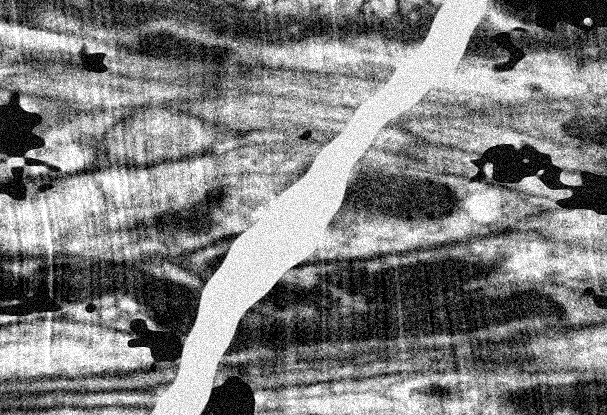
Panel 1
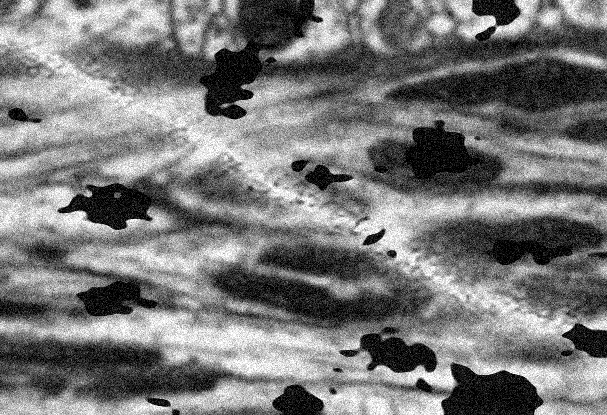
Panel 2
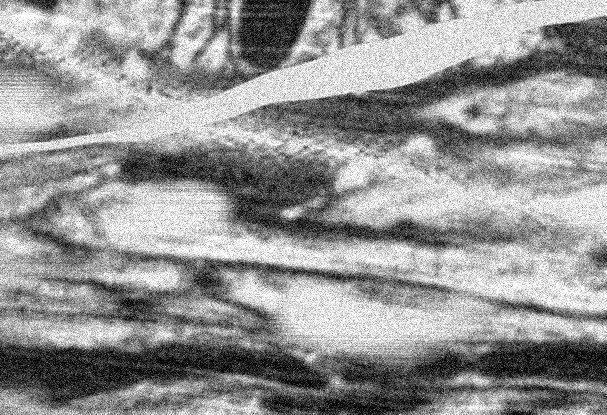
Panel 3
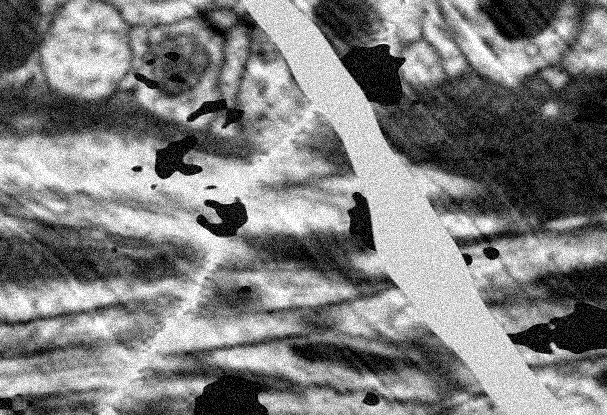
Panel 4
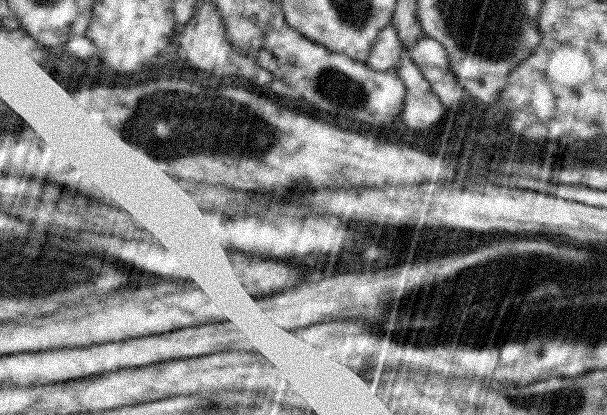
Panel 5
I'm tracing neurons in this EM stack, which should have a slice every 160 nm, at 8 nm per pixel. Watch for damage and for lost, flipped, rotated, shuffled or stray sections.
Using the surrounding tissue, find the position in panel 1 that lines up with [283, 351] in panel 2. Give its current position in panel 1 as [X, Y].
[326, 363]

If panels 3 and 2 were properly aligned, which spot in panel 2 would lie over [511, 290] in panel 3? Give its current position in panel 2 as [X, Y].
[525, 281]

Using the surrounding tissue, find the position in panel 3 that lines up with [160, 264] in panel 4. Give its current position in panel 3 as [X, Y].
[424, 261]

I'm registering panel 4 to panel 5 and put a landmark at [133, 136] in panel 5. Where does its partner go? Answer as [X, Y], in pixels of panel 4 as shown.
[86, 182]

